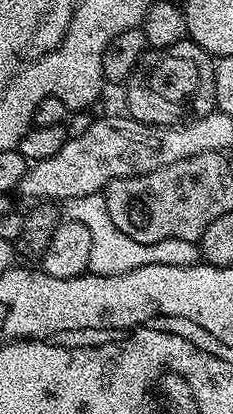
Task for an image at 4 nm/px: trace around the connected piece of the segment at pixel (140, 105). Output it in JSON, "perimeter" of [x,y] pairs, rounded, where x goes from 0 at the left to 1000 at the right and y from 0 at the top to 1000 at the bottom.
{"perimeter":[[[811,94],[700,118],[631,116],[592,145],[592,159],[562,171],[558,184],[532,198],[554,280],[597,292],[605,302],[760,302],[837,292],[850,283],[923,271],[918,150],[923,140],[906,130],[876,126]]]}

